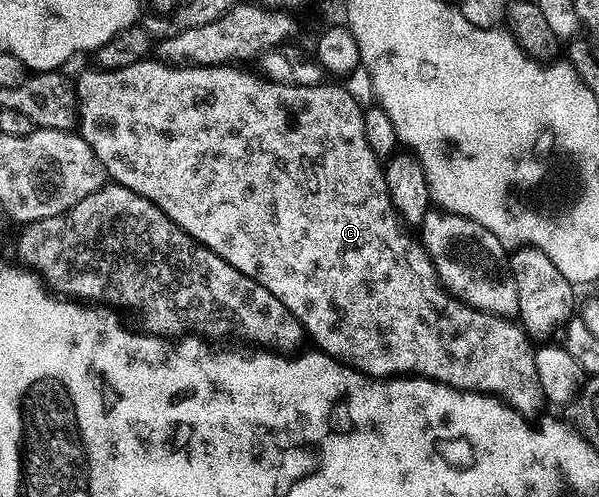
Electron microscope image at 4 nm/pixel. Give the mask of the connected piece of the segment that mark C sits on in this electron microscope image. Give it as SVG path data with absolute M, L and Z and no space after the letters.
M146 59L139 63L131 63L131 67L119 67L118 69L102 69L94 67L86 73L81 73L75 77L75 129L80 133L82 139L87 143L87 147L91 147L95 151L95 155L99 159L99 163L104 167L106 174L116 184L127 187L131 191L135 191L135 195L139 195L143 199L147 199L151 203L155 203L159 207L159 211L163 211L163 215L167 219L173 221L177 228L183 230L188 237L193 238L198 245L205 245L215 255L219 255L231 267L235 267L235 271L239 271L243 275L247 275L257 285L262 285L264 289L269 291L275 299L279 299L279 303L283 305L301 325L304 336L314 341L316 348L323 353L329 353L332 357L344 361L348 365L366 373L369 377L384 379L387 377L399 377L402 375L412 375L414 377L426 377L432 381L438 381L444 385L450 385L456 389L466 389L472 393L487 393L490 397L500 397L502 401L508 403L512 409L517 409L520 413L533 415L540 405L543 405L541 396L541 388L537 382L535 375L535 361L533 354L535 352L534 342L528 333L521 328L516 320L507 317L496 317L493 313L488 313L482 309L471 307L467 303L463 303L459 298L450 295L445 286L442 285L435 267L431 263L429 253L425 250L425 246L421 244L416 236L413 237L408 228L403 224L400 217L397 216L395 207L391 203L391 195L387 191L387 183L385 182L385 171L382 162L375 155L375 151L371 151L371 143L367 143L367 135L363 135L363 105L360 105L347 90L341 85L329 85L330 83L322 83L312 85L311 87L299 87L298 85L284 85L283 83L275 83L270 81L264 75L256 77L253 73L248 73L248 68L232 65L170 65L160 59Z

